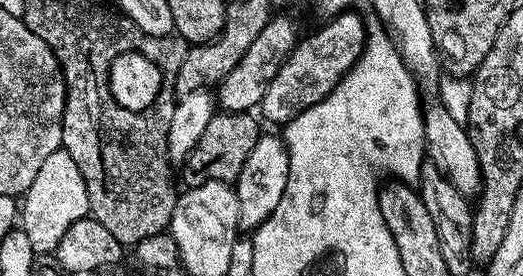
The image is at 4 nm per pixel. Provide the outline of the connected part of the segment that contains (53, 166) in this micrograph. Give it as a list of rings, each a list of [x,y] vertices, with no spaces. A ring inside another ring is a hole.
[[[58,147],[56,152],[52,152],[43,161],[39,174],[32,180],[32,185],[22,196],[22,201],[20,228],[28,237],[35,255],[55,253],[68,228],[76,220],[91,213],[84,176],[81,175],[76,160],[62,147]]]

